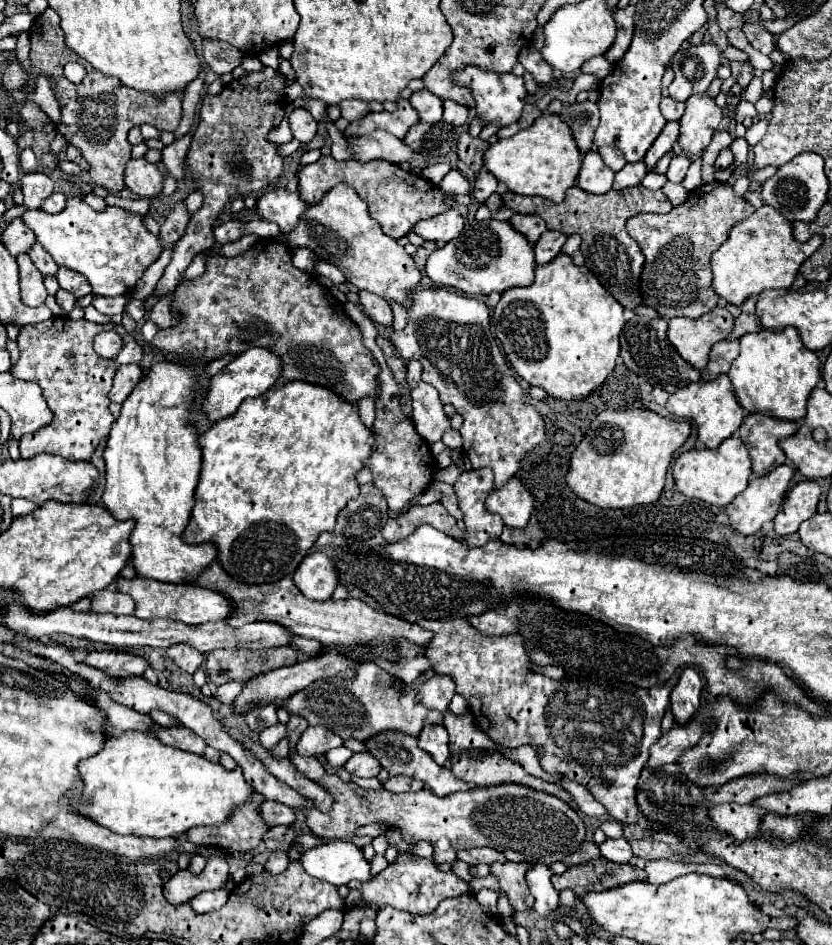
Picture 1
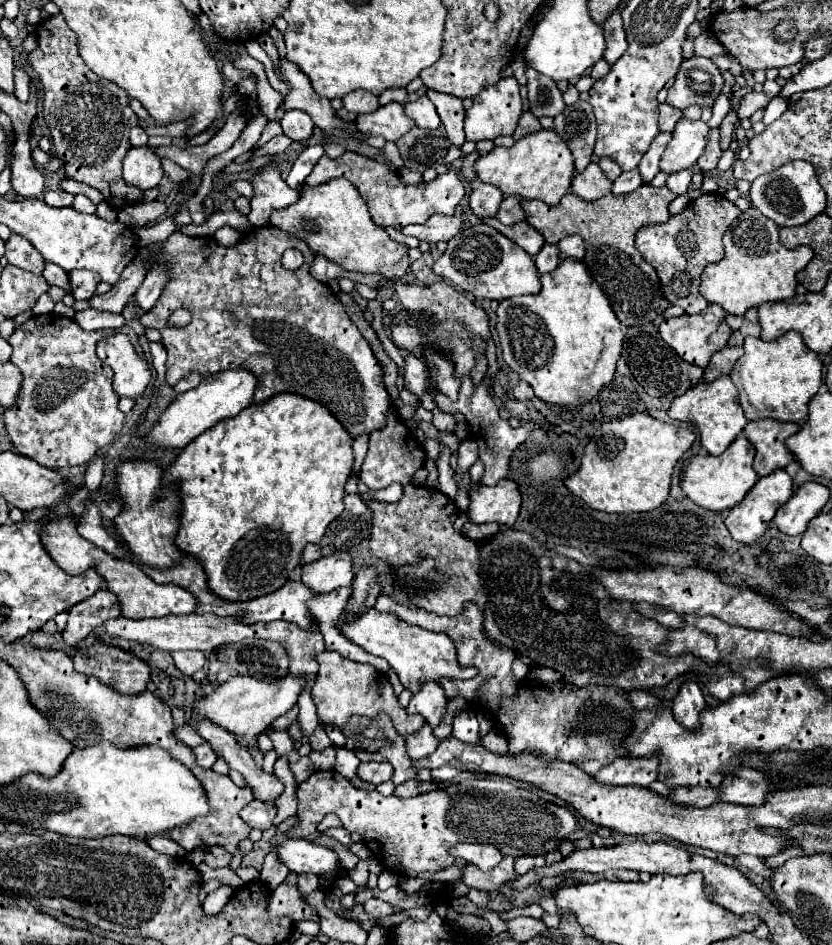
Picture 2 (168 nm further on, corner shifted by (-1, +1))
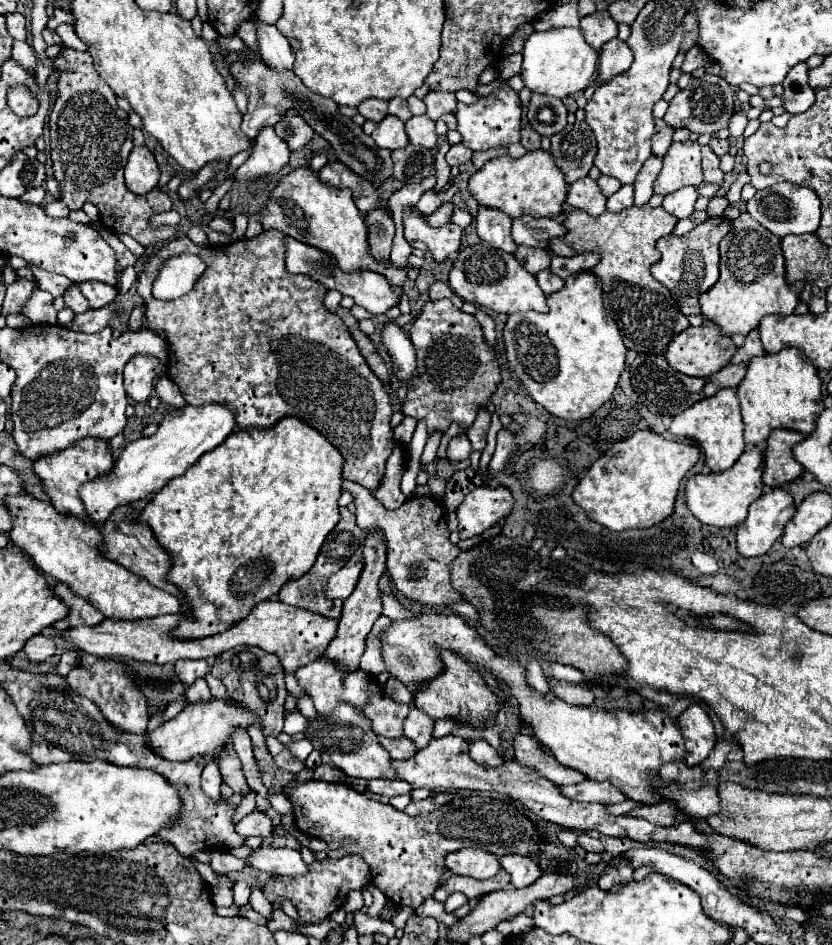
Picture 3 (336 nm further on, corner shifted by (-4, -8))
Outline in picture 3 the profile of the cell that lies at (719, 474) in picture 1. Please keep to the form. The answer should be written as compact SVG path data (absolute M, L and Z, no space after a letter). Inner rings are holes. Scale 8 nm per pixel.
M750 447L746 449L740 459L722 473L700 473L688 479L686 483L686 505L692 515L712 527L736 527L748 515L748 507L754 499L762 495L762 471L764 471L764 457L760 449Z

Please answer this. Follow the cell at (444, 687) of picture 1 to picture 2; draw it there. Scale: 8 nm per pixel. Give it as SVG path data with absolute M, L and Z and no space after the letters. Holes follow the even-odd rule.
M427 682L423 684L423 688L411 698L409 706L405 708L409 714L419 714L425 718L425 722L435 728L443 714L445 714L445 706L447 706L447 696L443 692L443 688L435 682Z

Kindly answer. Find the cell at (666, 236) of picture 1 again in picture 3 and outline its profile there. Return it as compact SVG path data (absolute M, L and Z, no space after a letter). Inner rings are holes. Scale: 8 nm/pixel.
M708 217L704 223L696 225L690 233L678 237L674 233L658 239L658 251L662 253L662 259L650 267L650 273L654 279L658 279L662 285L668 287L672 297L678 301L678 307L684 315L700 315L698 297L706 293L716 281L718 281L718 243L722 237L730 231L732 221L726 217Z

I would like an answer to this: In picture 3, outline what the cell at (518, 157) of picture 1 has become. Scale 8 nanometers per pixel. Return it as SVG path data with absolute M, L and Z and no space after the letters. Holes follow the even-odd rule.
M544 149L528 151L518 159L504 155L484 163L482 169L478 169L470 177L468 189L480 205L496 207L506 215L510 215L512 219L522 215L554 217L562 211L568 193L568 185L562 177L562 171L558 169L558 165L554 165L554 157L550 157L550 151Z

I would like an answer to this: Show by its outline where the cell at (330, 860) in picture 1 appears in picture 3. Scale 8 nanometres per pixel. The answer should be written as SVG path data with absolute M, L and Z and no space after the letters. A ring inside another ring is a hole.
M266 843L258 849L254 849L254 853L248 857L248 863L252 867L272 873L272 875L296 877L296 875L310 871L296 849L272 849Z

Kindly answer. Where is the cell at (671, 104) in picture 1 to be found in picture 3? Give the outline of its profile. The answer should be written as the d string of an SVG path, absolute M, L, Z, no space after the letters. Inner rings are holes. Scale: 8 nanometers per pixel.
M656 119L656 133L652 137L652 153L662 157L666 149L672 145L672 135L674 135L674 129L670 129L670 125L664 123L664 119Z

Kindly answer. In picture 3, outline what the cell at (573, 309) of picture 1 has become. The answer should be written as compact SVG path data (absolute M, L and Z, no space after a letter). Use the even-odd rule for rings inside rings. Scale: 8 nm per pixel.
M582 271L578 275L570 275L564 281L562 291L548 295L548 313L514 313L508 315L506 327L502 331L506 357L512 371L518 379L528 387L530 397L540 403L550 415L560 419L588 419L596 409L600 409L614 393L618 385L618 377L626 365L626 347L622 343L620 329L616 321L608 315L602 303L602 285L598 279Z

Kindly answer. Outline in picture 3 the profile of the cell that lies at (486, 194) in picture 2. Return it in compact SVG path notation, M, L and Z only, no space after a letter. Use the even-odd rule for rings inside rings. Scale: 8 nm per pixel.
M478 207L478 217L476 217L476 233L480 235L482 241L488 241L490 245L514 253L516 243L510 237L510 227L512 227L512 219L506 217L502 211L498 209L490 209L490 207Z

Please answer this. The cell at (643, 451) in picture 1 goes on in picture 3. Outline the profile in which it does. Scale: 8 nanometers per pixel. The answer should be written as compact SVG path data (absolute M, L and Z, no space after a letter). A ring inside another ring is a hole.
M646 429L632 437L612 443L612 447L592 463L586 477L574 487L572 499L586 511L586 515L612 529L644 529L664 521L676 501L682 477L698 461L700 449L678 441L666 441L658 433Z

